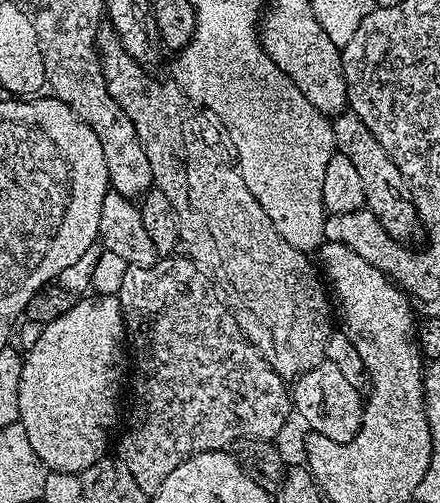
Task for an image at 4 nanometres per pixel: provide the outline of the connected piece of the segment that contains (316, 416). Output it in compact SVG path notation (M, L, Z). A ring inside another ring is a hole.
M323 361L320 365L316 365L312 369L308 369L292 383L292 407L304 422L310 426L309 430L316 435L328 437L328 441L336 441L337 443L347 443L352 441L352 437L360 429L362 424L362 408L364 406L363 396L360 391L348 384L343 374L336 369L336 365Z

